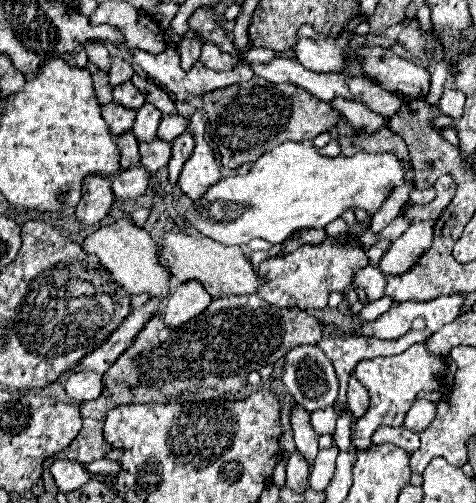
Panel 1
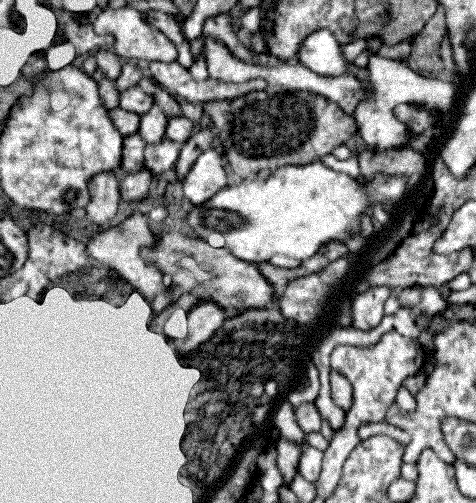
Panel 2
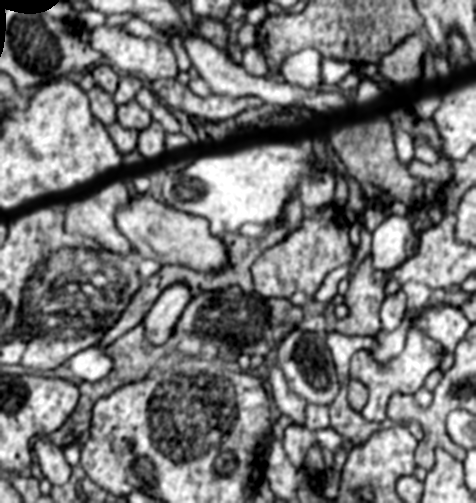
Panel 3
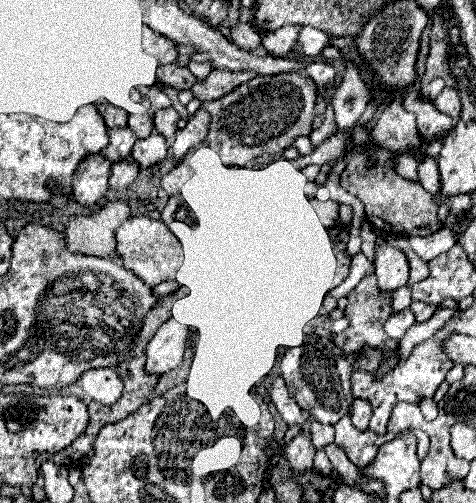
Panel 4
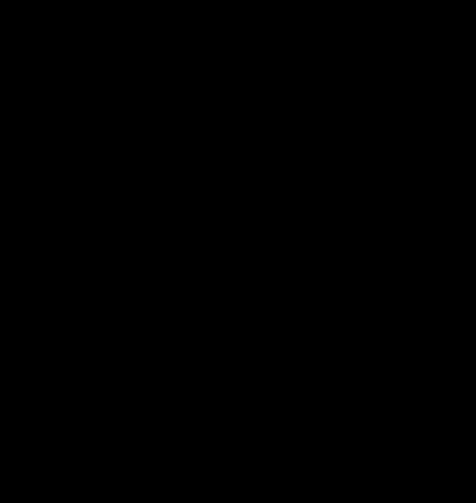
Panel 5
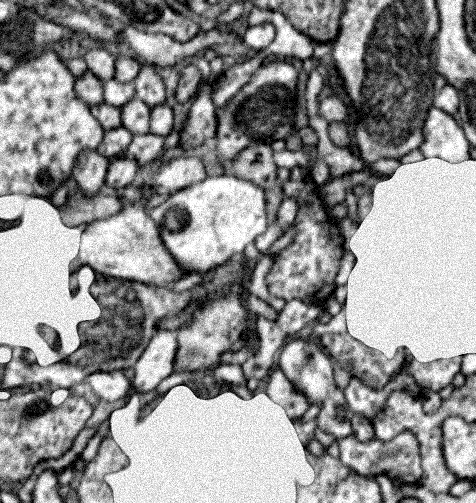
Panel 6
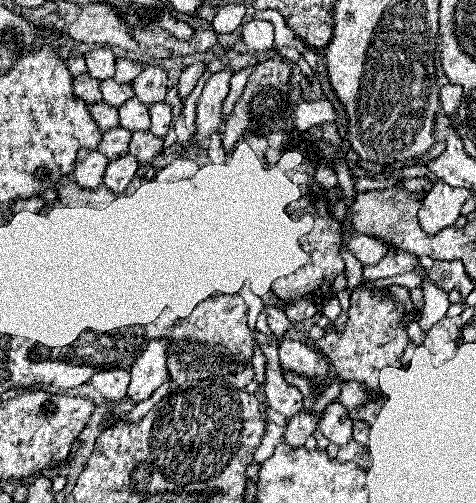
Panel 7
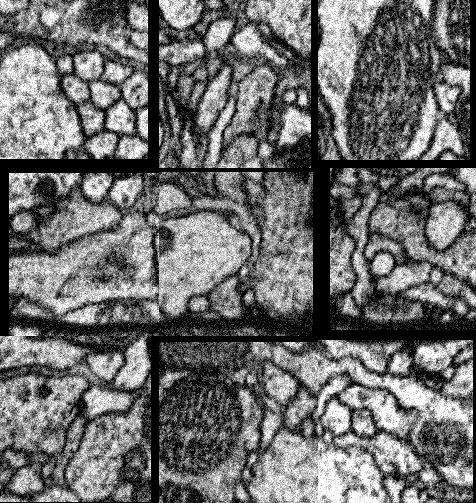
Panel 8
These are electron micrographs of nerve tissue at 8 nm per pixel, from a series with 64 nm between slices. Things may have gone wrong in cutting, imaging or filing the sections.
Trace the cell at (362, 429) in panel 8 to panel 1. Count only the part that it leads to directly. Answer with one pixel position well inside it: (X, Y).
(357, 401)

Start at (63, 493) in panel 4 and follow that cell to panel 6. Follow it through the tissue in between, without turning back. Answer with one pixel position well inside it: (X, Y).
(46, 497)

